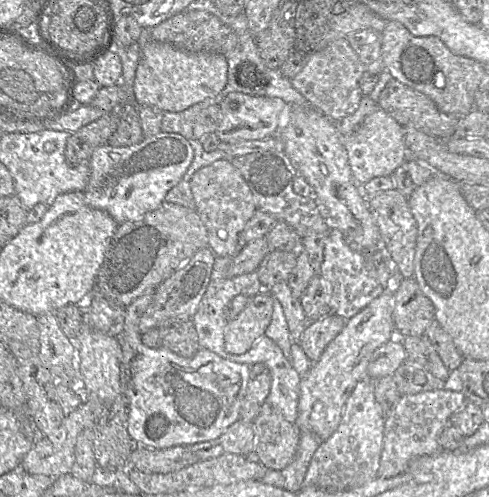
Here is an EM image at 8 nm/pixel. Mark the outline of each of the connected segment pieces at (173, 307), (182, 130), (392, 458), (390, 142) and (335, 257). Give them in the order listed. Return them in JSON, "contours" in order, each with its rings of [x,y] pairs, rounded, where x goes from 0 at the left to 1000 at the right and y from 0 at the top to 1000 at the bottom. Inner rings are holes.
{"contours":[[[[427,495],[413,499],[319,579],[311,608],[284,648],[288,672],[313,660],[321,662],[342,644],[393,642],[423,584],[440,521],[442,513]]],[[[452,189],[444,199],[421,199],[370,225],[335,225],[329,247],[329,266],[362,268],[382,282],[395,282],[395,254],[407,225],[434,211],[448,211],[460,189]]],[[[910,781],[820,795],[806,821],[787,839],[773,960],[812,958],[832,946],[838,926],[847,920],[904,907],[898,881],[906,863],[955,809],[957,803],[947,787]]],[[[773,219],[755,229],[724,266],[697,274],[697,286],[710,304],[712,326],[728,368],[742,372],[765,356],[800,354],[810,340],[824,332],[834,318],[826,286],[826,268],[826,256],[798,235],[787,223]]],[[[677,459],[663,497],[663,521],[648,549],[679,575],[679,632],[716,642],[793,579],[793,559],[806,549],[806,529],[787,497],[767,505],[726,505],[706,487],[691,461]]]]}

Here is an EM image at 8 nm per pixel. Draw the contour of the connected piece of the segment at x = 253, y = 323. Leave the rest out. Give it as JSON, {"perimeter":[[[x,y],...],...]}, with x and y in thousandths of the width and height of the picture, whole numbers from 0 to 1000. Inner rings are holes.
{"perimeter":[[[546,586],[513,598],[495,628],[462,656],[462,706],[481,714],[503,710],[542,672],[556,632],[558,598]]]}

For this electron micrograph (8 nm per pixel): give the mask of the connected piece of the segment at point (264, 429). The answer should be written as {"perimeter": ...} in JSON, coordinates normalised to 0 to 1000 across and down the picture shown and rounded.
{"perimeter":[[[544,807],[515,851],[521,871],[517,911],[526,928],[546,944],[581,944],[599,926],[611,893],[613,865],[605,853],[587,847],[571,827]]]}

